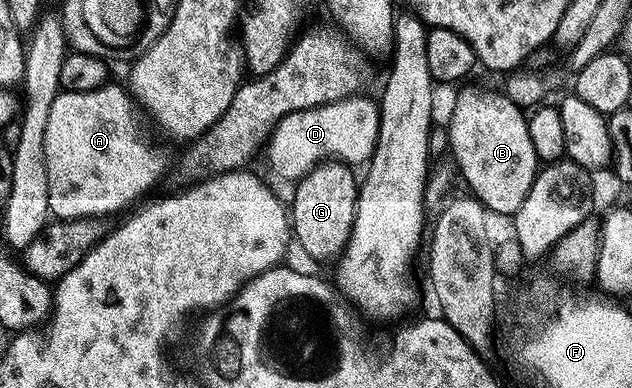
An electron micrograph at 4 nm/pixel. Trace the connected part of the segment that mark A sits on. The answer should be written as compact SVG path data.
M115 82L103 84L100 88L95 88L93 92L65 92L60 90L50 106L50 114L47 115L47 123L45 130L45 172L48 175L48 200L49 213L53 217L59 218L61 221L90 219L92 217L108 218L111 212L120 212L127 204L138 199L143 192L148 192L160 180L160 175L164 172L164 156L156 148L144 144L144 140L140 137L140 132L136 127L139 126L140 120L136 117L138 113L137 105L134 103L132 96L129 95L127 87L119 88Z

